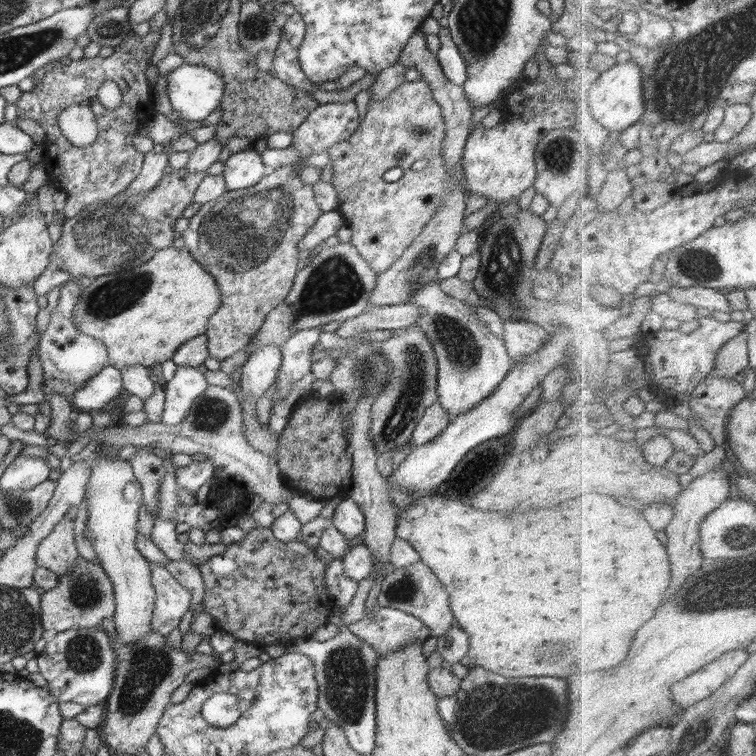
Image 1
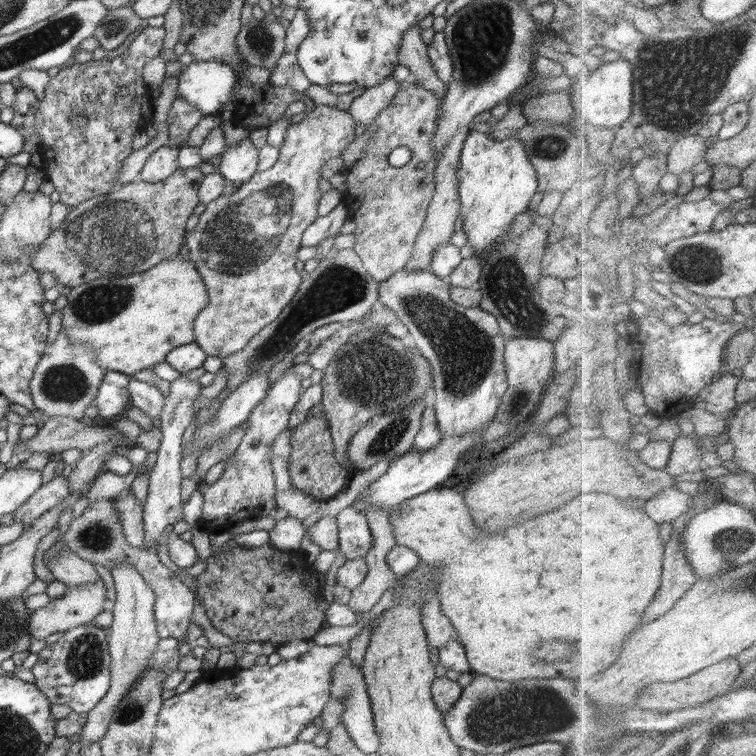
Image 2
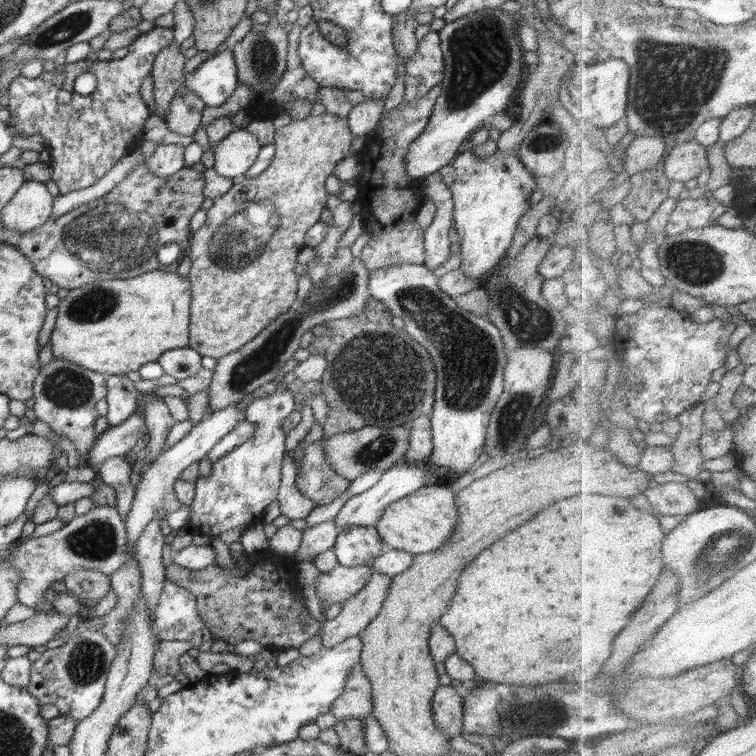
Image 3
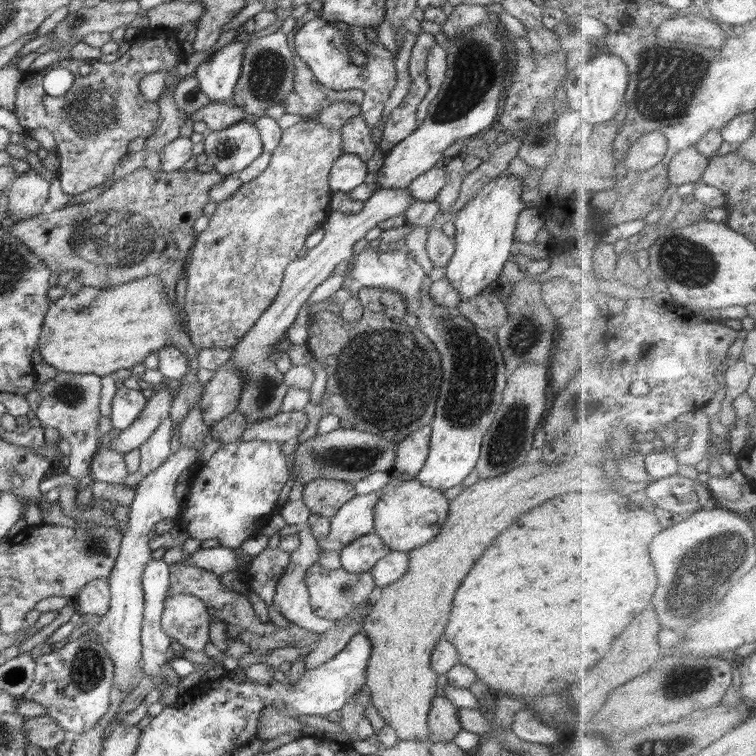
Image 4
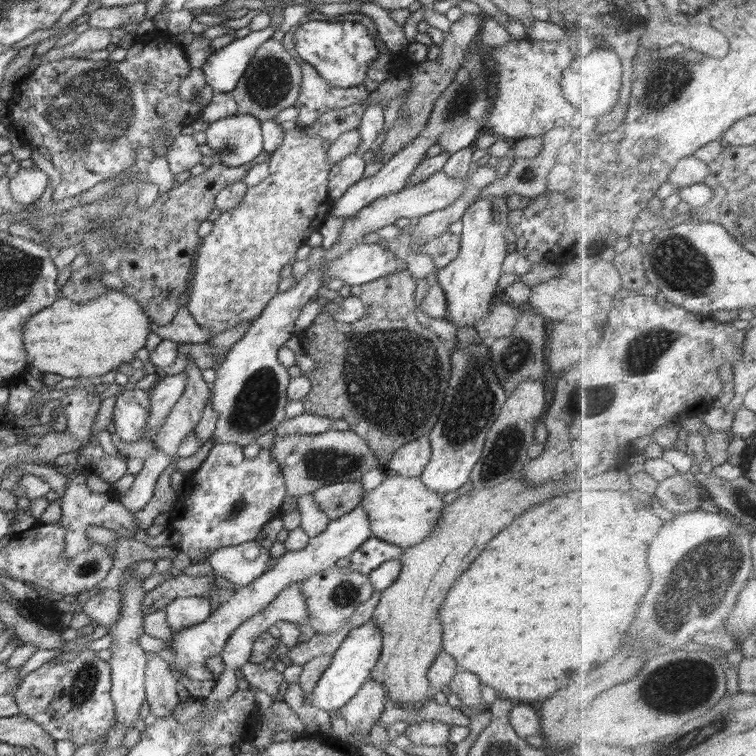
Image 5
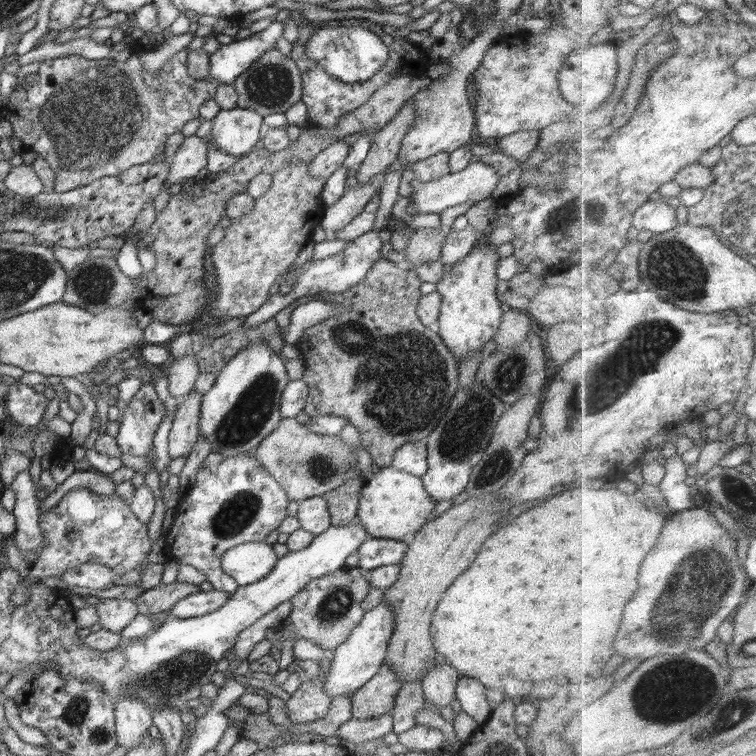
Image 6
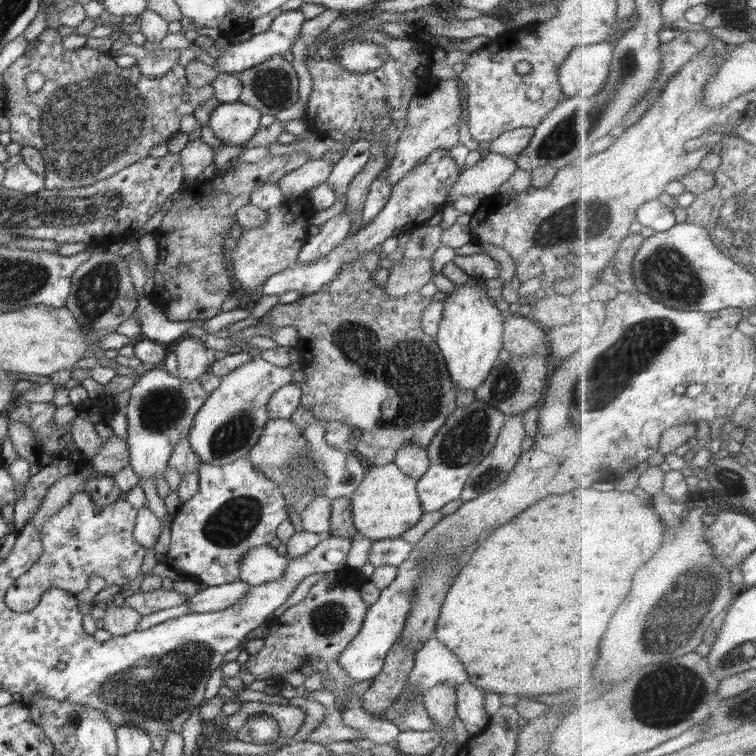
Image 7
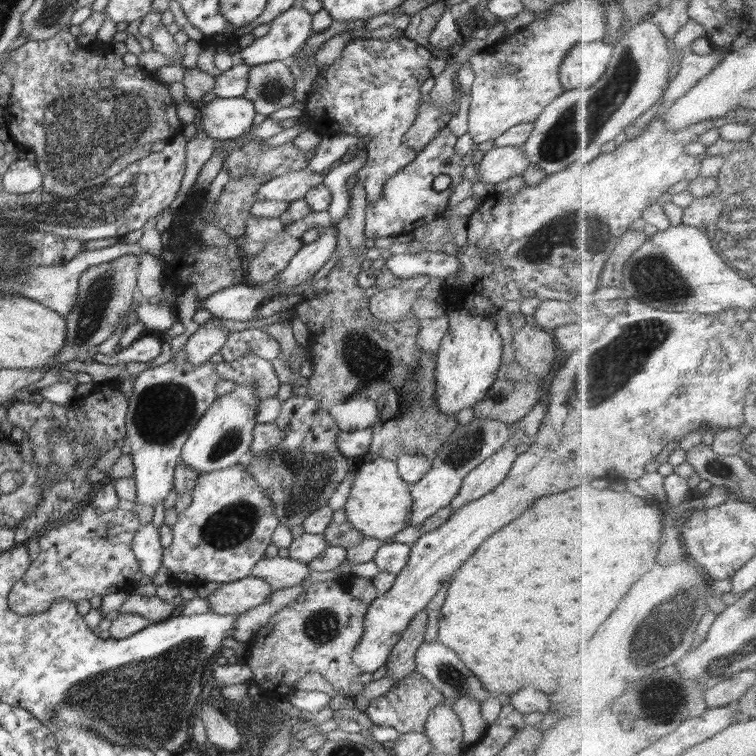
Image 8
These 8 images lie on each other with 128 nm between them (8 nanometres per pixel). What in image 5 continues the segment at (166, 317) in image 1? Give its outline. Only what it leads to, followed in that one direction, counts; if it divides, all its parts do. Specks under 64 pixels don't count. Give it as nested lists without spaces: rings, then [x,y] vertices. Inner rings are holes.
[[[111,289],[102,296],[88,302],[74,303],[62,296],[55,300],[48,308],[30,316],[24,324],[22,345],[26,351],[26,365],[32,367],[32,372],[52,373],[63,378],[78,379],[86,377],[97,380],[108,372],[120,367],[124,363],[131,363],[136,353],[145,348],[150,330],[150,317],[146,315],[145,304],[134,300],[129,290]],[[188,357],[186,359],[184,393],[165,418],[160,430],[152,438],[155,447],[170,458],[176,457],[178,446],[182,444],[182,440],[195,430],[202,418],[202,411],[211,398],[211,385],[202,379],[202,371],[196,367],[194,361]]]

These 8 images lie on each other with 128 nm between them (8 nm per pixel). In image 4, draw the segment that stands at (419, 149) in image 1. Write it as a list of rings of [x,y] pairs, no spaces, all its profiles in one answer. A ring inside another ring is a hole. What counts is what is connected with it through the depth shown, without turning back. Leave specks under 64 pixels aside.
[[[436,43],[431,49],[430,54],[427,56],[427,81],[429,84],[426,96],[421,100],[417,106],[417,119],[419,124],[426,118],[429,111],[430,103],[435,99],[435,96],[440,92],[442,83],[444,82],[447,73],[447,52],[445,48]]]

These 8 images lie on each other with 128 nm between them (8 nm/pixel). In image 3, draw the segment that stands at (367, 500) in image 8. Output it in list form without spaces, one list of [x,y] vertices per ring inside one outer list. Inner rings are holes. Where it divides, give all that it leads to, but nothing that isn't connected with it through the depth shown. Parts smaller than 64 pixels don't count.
[[[433,482],[420,487],[416,492],[395,500],[386,507],[375,528],[386,548],[398,549],[419,555],[439,549],[454,530],[457,521],[455,494]]]

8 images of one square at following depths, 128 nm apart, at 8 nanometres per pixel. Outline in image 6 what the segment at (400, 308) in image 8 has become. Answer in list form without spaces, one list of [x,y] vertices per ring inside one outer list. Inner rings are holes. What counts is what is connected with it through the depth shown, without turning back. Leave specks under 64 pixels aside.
[[[440,227],[432,229],[416,229],[414,237],[404,248],[410,270],[416,270],[425,262],[434,262],[441,258],[441,248],[445,243],[444,234],[439,233]]]

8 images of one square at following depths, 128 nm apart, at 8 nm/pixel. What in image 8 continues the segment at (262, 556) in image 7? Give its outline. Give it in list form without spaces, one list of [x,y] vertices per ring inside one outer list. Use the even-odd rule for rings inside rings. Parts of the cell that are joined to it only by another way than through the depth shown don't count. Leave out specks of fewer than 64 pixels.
[[[262,557],[251,570],[252,577],[268,581],[275,589],[292,588],[309,580],[312,573],[307,563],[301,563],[292,558]]]

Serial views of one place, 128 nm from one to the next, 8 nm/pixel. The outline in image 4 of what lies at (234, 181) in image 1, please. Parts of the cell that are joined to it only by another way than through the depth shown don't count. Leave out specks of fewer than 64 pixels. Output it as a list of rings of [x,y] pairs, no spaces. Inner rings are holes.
[[[242,121],[226,130],[204,135],[209,163],[224,176],[236,175],[263,153],[261,135],[254,124]]]

